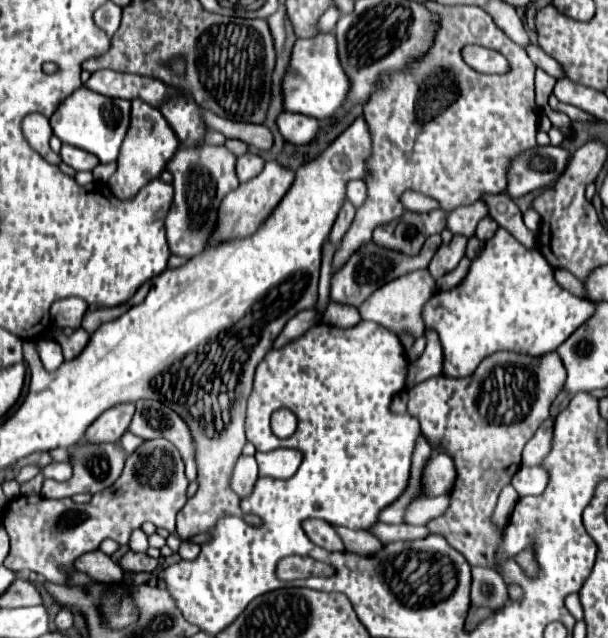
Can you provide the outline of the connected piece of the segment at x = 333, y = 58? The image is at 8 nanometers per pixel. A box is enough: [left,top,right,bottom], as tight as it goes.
[283,34,351,120]

